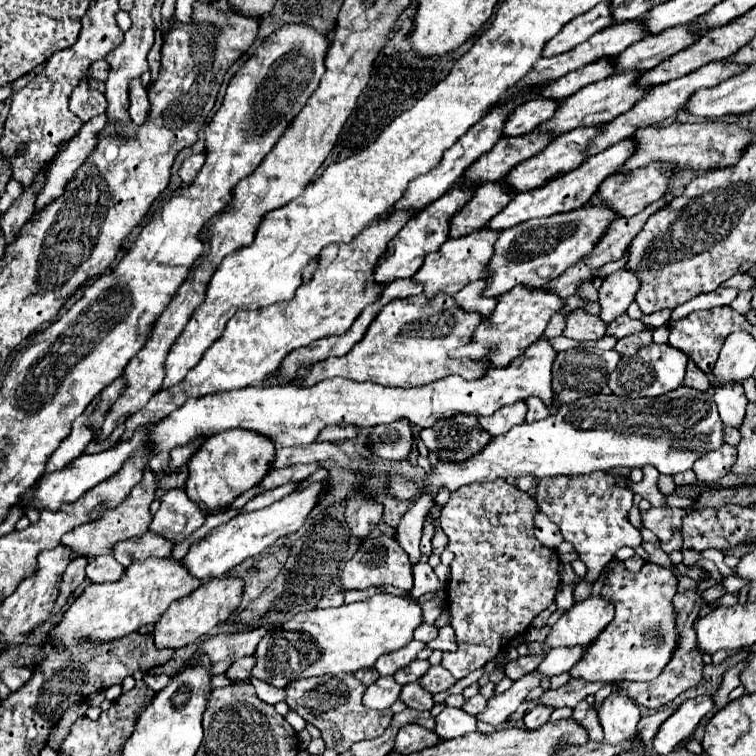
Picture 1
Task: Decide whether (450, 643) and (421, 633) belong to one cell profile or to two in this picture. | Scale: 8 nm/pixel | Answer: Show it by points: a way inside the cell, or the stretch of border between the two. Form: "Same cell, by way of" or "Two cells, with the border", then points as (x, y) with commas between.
Two cells, with the border (426, 645), (428, 641), (432, 641), (432, 639), (436, 639), (436, 637), (438, 637), (439, 629)

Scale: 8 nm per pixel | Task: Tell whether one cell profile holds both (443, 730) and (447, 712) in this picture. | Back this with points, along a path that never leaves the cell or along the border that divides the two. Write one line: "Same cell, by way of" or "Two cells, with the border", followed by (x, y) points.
Same cell, by way of (448, 723)

